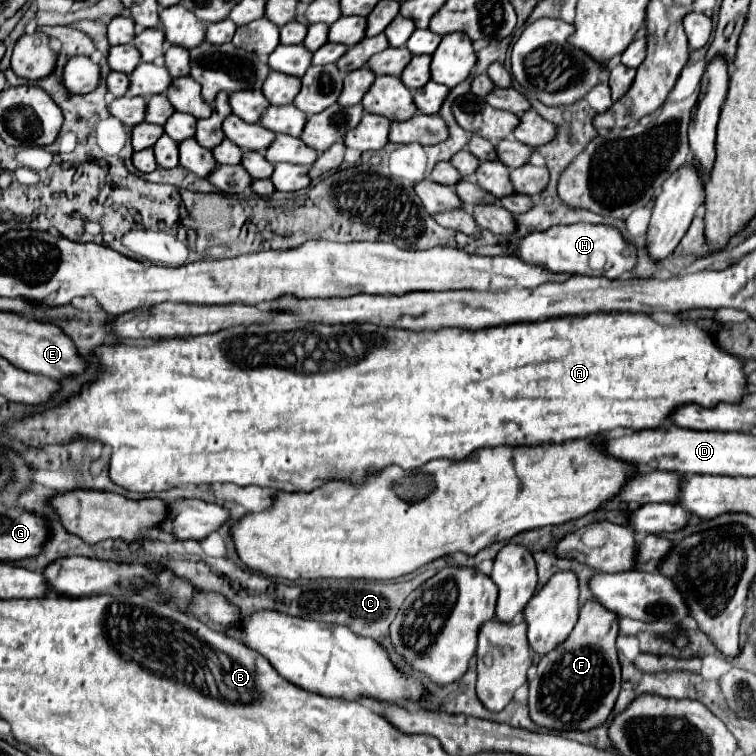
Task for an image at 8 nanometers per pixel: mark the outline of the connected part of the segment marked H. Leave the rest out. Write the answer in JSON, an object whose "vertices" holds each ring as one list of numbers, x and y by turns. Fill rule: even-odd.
{"vertices":[[555,225,543,233,531,233,525,239,505,243,509,249,519,249,519,257,527,263,537,263,553,273,577,273,593,277,617,279,637,265,637,247,623,239,621,231,613,225]]}

